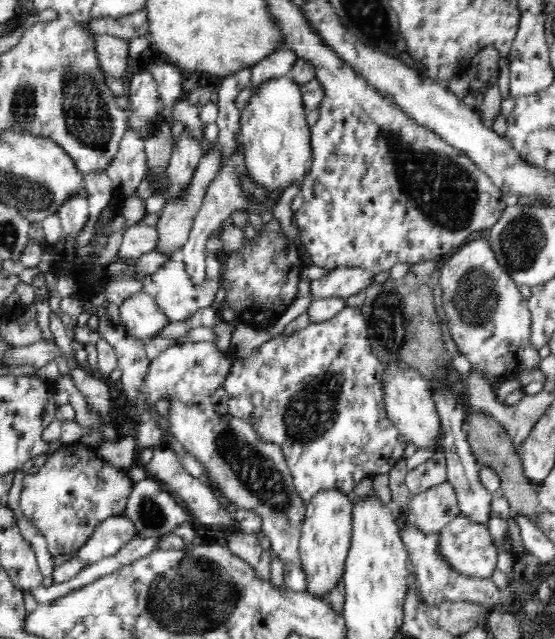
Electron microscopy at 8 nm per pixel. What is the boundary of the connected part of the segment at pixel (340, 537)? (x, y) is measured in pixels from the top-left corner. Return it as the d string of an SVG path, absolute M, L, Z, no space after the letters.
M323 488L305 505L299 552L301 568L307 581L307 592L314 597L327 600L327 595L338 585L344 573L344 563L352 539L353 504L344 491Z

